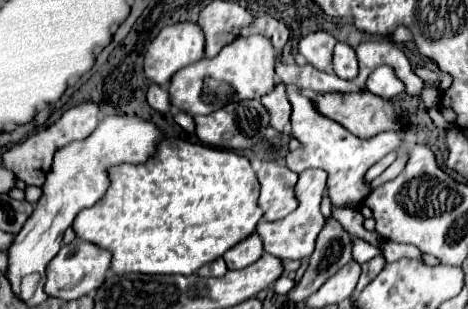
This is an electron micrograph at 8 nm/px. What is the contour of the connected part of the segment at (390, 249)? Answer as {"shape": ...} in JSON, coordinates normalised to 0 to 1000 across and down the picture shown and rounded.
{"shape":[[[823,780],[814,793],[814,812],[818,812],[818,832],[840,851],[840,845],[853,845],[861,832],[870,838],[904,838],[904,819],[882,799],[882,793],[853,793],[853,786],[835,786],[835,780]]]}

